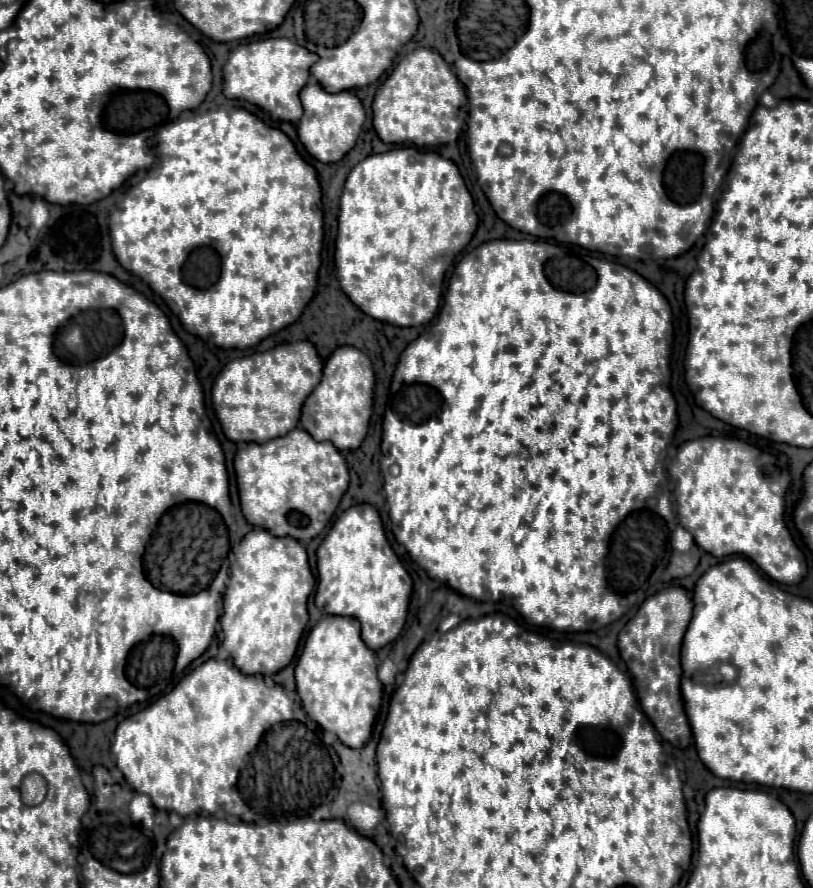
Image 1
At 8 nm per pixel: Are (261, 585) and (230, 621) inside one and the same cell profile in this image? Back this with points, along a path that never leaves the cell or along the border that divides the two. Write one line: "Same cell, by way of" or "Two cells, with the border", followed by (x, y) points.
Same cell, by way of (235, 593)

